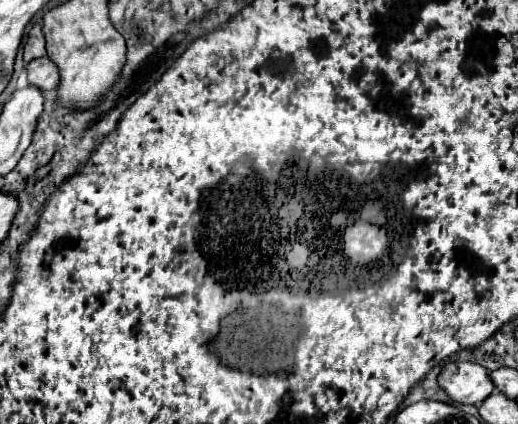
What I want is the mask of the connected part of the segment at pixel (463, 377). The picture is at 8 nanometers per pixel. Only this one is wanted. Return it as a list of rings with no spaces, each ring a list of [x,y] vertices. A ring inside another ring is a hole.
[[[448,362],[442,368],[438,382],[458,404],[480,406],[494,392],[494,382],[490,382],[488,370],[476,362]]]

